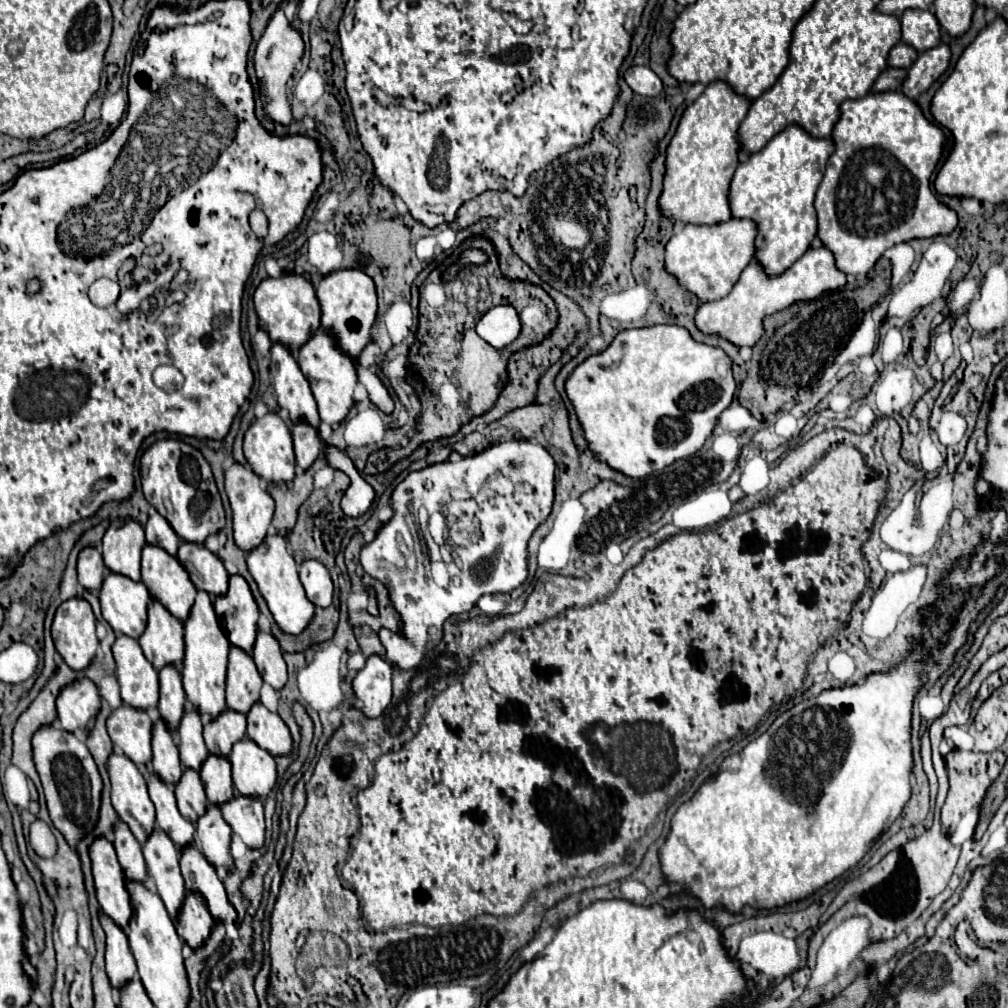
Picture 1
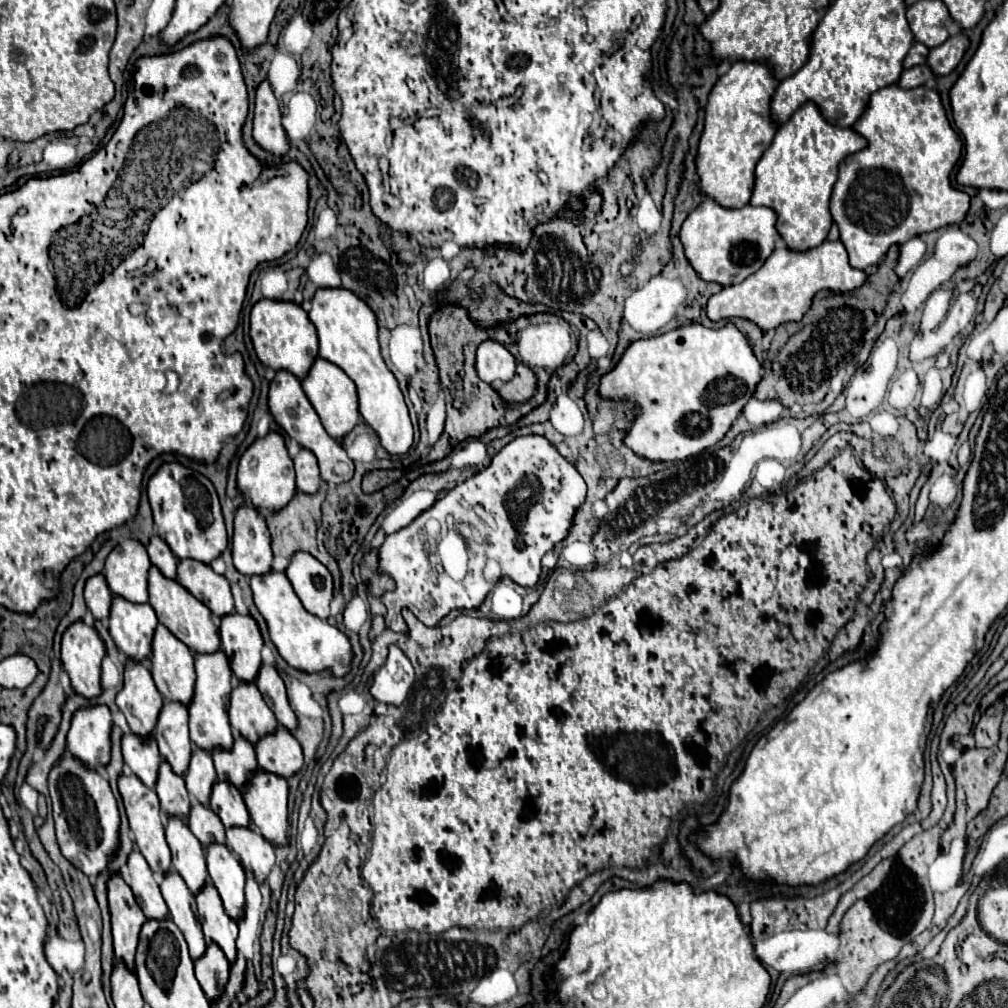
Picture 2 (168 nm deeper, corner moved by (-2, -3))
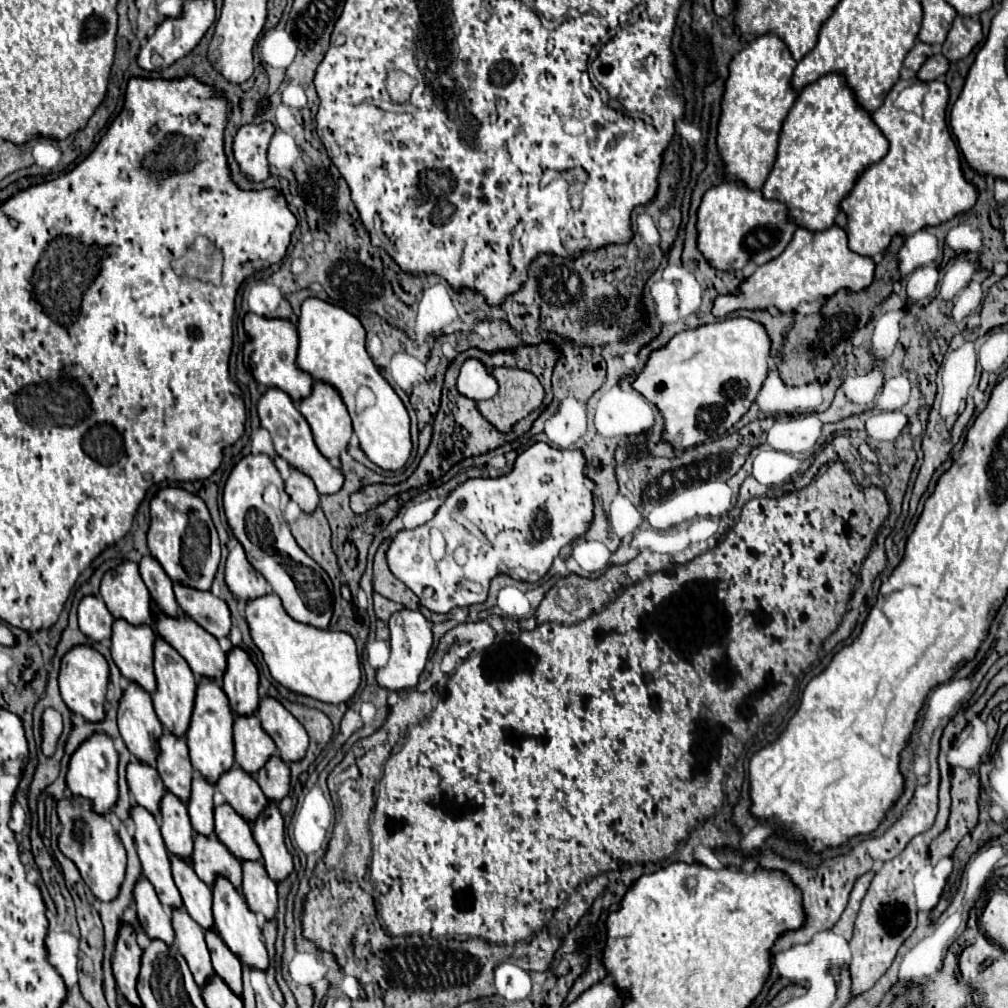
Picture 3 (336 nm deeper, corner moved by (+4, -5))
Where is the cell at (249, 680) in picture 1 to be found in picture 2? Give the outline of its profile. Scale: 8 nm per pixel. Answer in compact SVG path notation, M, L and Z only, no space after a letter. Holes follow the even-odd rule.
M240 683L232 691L230 699L230 725L238 735L252 745L258 743L268 733L274 733L278 723L274 713L264 703L258 687L254 683Z

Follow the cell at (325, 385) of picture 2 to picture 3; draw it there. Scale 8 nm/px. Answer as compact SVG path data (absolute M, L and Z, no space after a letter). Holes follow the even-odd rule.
M314 381L310 395L298 403L298 409L306 417L308 425L312 427L314 441L324 457L328 457L328 459L338 457L348 447L348 441L352 437L352 423L350 423L346 405L344 405L338 389L334 389L332 385L324 383L324 381Z

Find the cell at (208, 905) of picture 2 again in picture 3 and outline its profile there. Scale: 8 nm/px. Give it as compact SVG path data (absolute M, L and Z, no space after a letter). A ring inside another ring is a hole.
M216 929L206 931L206 943L208 943L208 951L212 955L214 971L218 973L218 977L222 977L222 981L236 995L240 995L242 993L242 963L240 963L240 959L228 949L228 945L224 945L224 941Z

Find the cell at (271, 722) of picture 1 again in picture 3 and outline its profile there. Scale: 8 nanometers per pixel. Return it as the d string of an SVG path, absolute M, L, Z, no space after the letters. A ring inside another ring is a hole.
M272 755L256 775L264 795L272 801L282 801L290 791L290 767L278 755Z

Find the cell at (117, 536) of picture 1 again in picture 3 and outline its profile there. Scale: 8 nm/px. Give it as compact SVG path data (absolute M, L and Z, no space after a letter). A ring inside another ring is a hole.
M124 561L116 571L104 573L100 597L116 619L126 619L132 625L142 625L150 619L150 593L134 561Z

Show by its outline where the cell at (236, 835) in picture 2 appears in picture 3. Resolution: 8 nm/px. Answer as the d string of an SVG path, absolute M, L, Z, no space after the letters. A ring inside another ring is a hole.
M262 859L260 861L242 861L242 893L248 901L248 907L254 913L262 913L266 919L276 915L276 883L268 877Z

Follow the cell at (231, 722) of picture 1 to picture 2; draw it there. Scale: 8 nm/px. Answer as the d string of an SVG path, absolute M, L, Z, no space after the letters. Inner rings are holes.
M236 735L232 751L224 751L224 749L212 751L212 759L218 771L218 779L232 783L238 791L242 791L248 785L250 775L258 771L254 747L240 735Z

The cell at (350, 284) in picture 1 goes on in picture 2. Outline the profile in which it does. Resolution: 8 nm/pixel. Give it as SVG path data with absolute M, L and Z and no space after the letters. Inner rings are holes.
M318 289L312 297L308 317L318 333L318 357L338 365L356 383L362 421L372 427L380 445L390 455L406 455L414 443L414 429L398 381L380 355L378 327L372 309L348 289Z

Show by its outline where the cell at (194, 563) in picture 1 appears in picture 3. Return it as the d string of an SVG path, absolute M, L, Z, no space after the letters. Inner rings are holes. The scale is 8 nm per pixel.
M174 583L174 593L180 609L208 633L214 637L226 637L230 633L230 609L224 599L182 583Z

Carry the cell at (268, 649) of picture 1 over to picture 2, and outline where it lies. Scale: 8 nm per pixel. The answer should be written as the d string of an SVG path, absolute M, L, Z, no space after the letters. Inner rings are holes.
M262 665L258 679L256 679L256 687L262 693L266 705L274 711L278 723L288 729L290 733L294 733L298 729L298 719L294 715L294 711L288 705L288 697L286 697L286 687L284 681L280 679L278 671L274 669L274 665Z

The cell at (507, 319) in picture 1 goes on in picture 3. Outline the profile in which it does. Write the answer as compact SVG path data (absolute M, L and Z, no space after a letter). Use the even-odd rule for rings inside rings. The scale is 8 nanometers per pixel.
M474 357L464 361L456 387L460 389L460 393L472 397L474 401L482 401L498 393L498 381L490 373L490 369Z

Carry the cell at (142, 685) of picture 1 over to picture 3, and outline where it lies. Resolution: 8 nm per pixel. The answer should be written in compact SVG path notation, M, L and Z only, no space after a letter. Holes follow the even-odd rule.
M130 683L118 703L118 729L136 759L150 765L156 763L156 741L162 725L154 713L150 693L138 683Z

